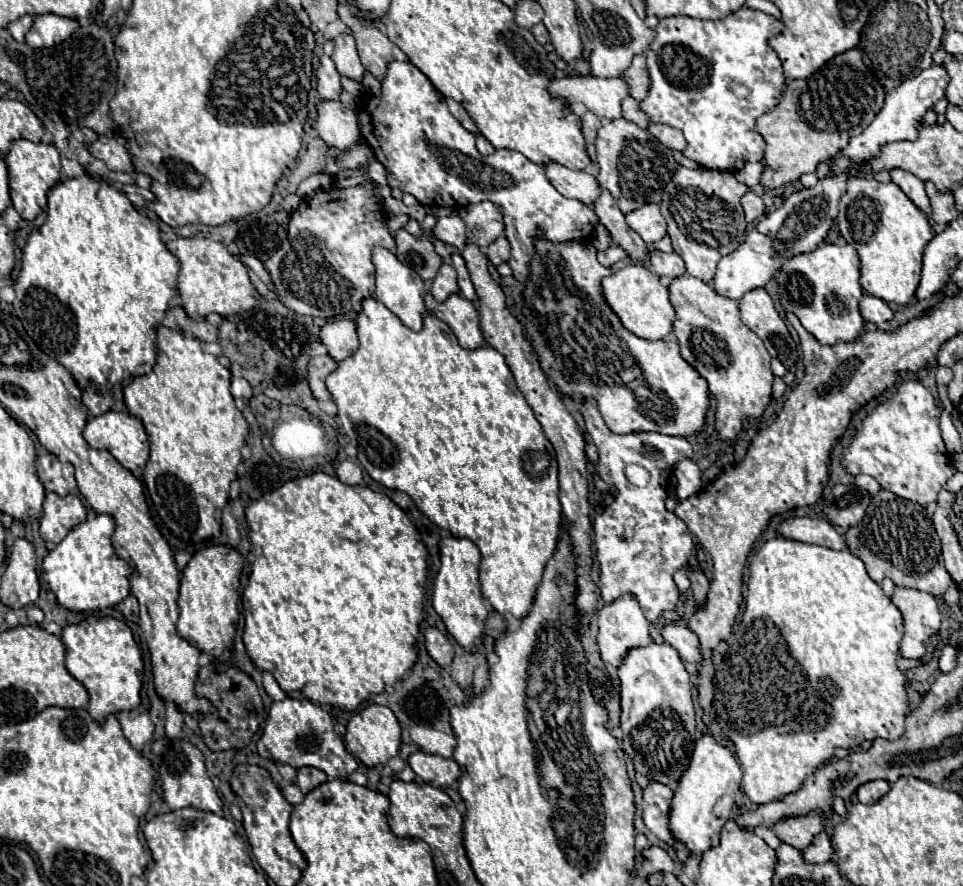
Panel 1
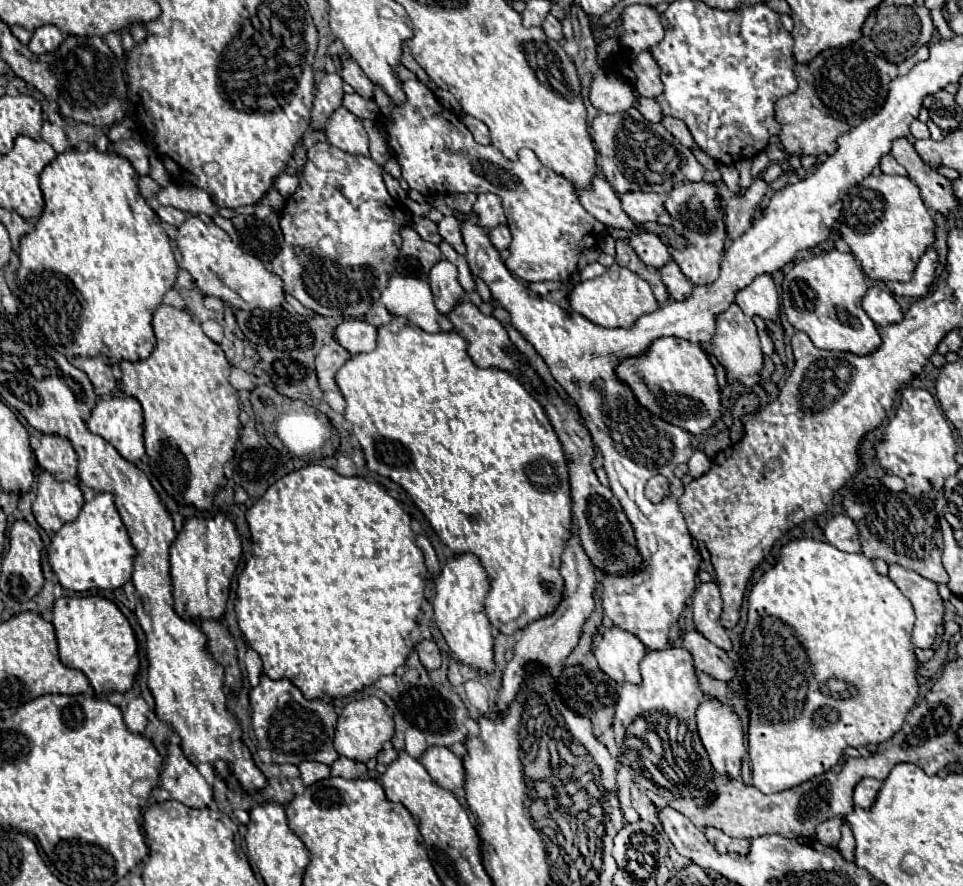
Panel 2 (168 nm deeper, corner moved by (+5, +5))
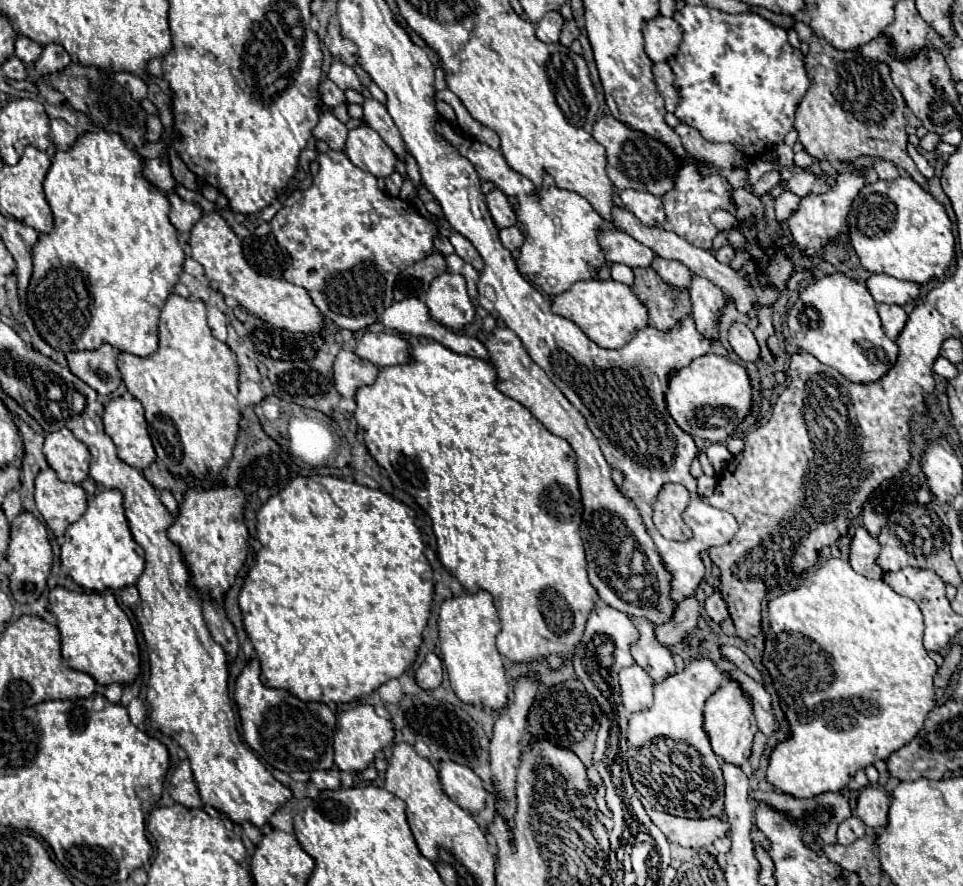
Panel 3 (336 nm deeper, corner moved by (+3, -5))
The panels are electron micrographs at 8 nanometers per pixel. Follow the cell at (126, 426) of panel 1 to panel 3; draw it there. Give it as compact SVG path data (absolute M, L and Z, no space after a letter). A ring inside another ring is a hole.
M134 397L112 399L104 407L104 433L118 447L118 457L130 467L144 469L148 467L156 453L146 429L142 403Z

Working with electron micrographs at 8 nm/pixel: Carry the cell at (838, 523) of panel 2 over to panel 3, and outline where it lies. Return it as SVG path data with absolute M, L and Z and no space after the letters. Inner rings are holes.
M856 527L856 533L850 543L850 557L848 557L852 569L856 573L868 575L872 579L882 579L884 571L874 563L878 553L880 553L878 541L874 537L870 537L864 527Z

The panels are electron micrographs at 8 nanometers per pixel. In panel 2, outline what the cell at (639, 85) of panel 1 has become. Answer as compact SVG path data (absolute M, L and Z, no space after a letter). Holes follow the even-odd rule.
M640 53L632 61L632 69L636 73L634 87L642 97L658 97L662 93L660 81L660 65L652 57L652 53Z

